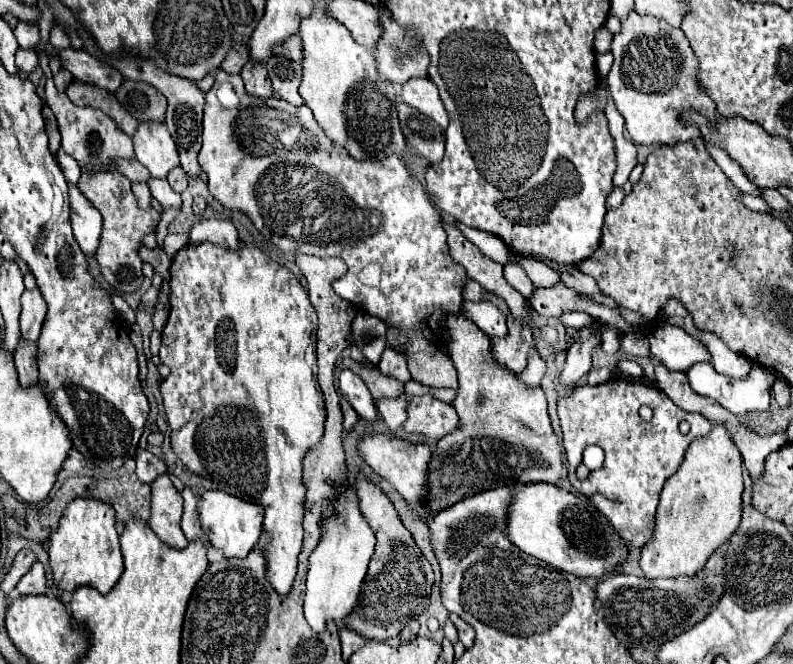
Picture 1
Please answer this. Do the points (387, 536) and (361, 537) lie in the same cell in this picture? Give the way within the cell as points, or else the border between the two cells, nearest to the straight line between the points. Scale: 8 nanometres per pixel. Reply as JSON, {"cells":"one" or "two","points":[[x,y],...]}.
{"cells":"two","points":[[361,592],[360,589],[363,586],[364,577],[367,575],[377,539],[370,524],[360,511],[359,499],[353,485]]}

